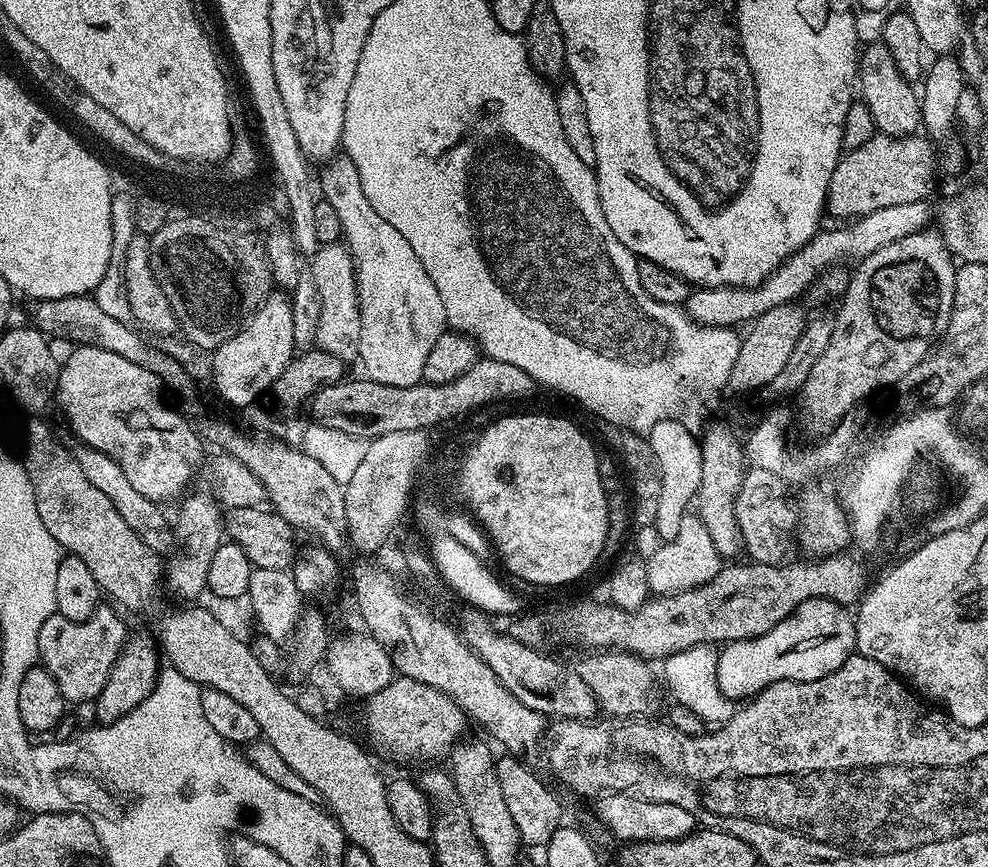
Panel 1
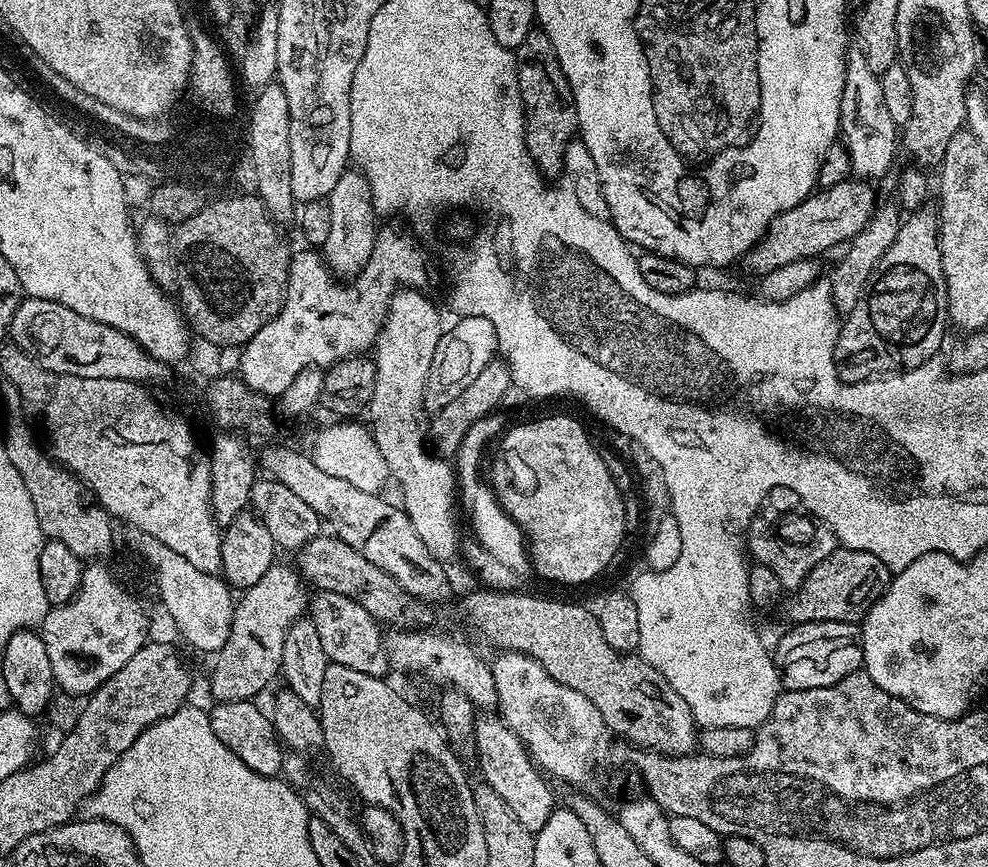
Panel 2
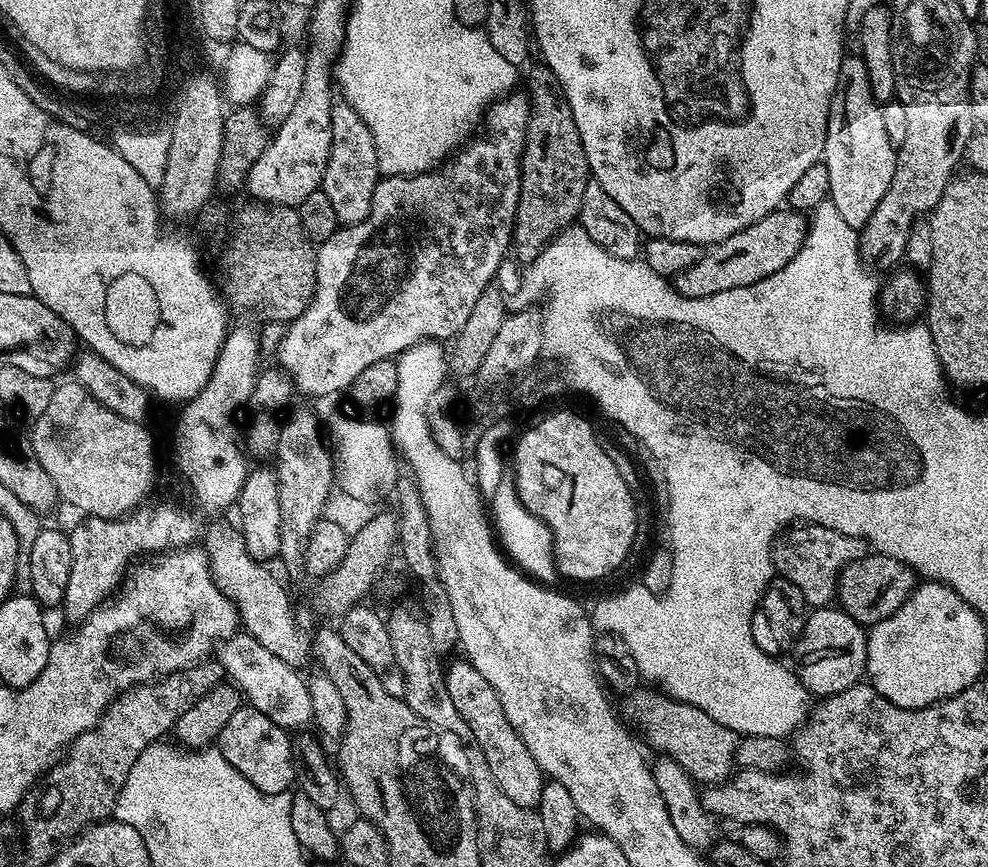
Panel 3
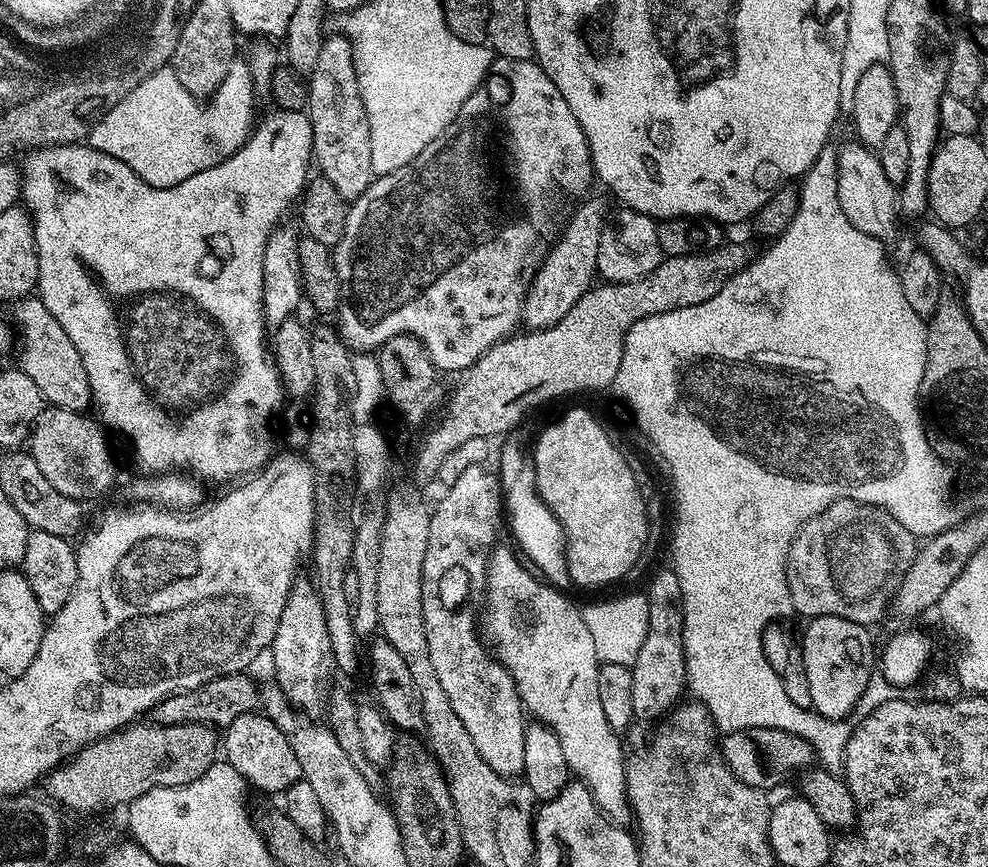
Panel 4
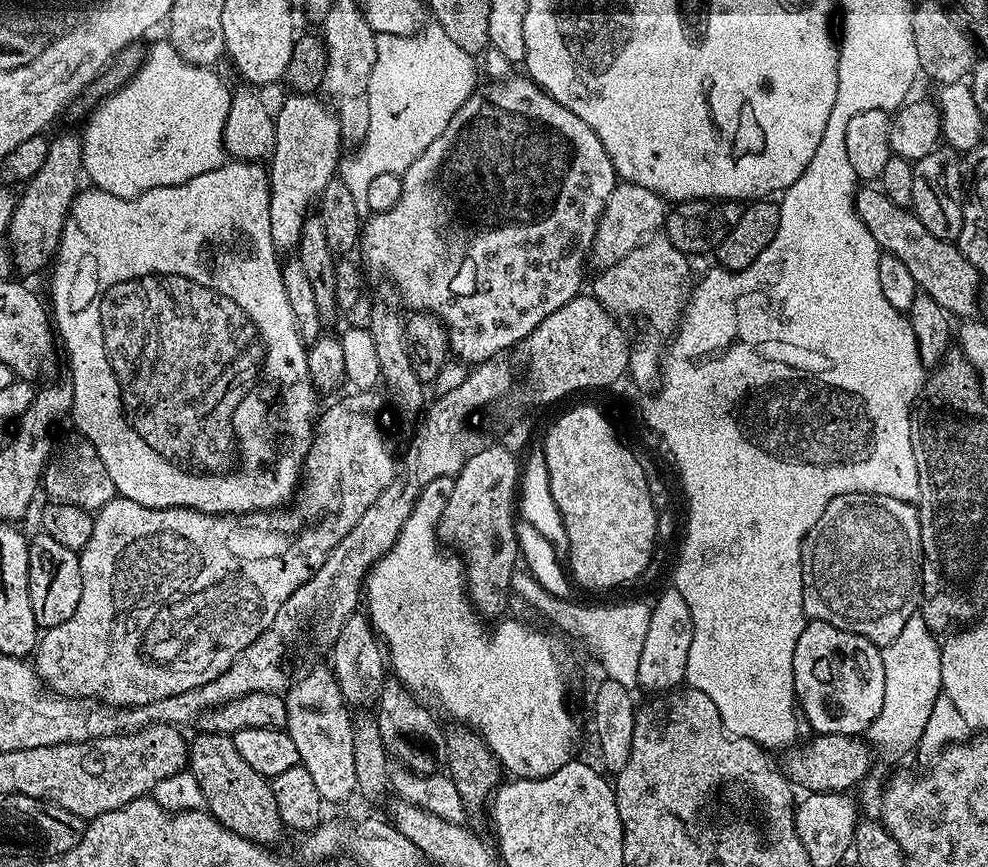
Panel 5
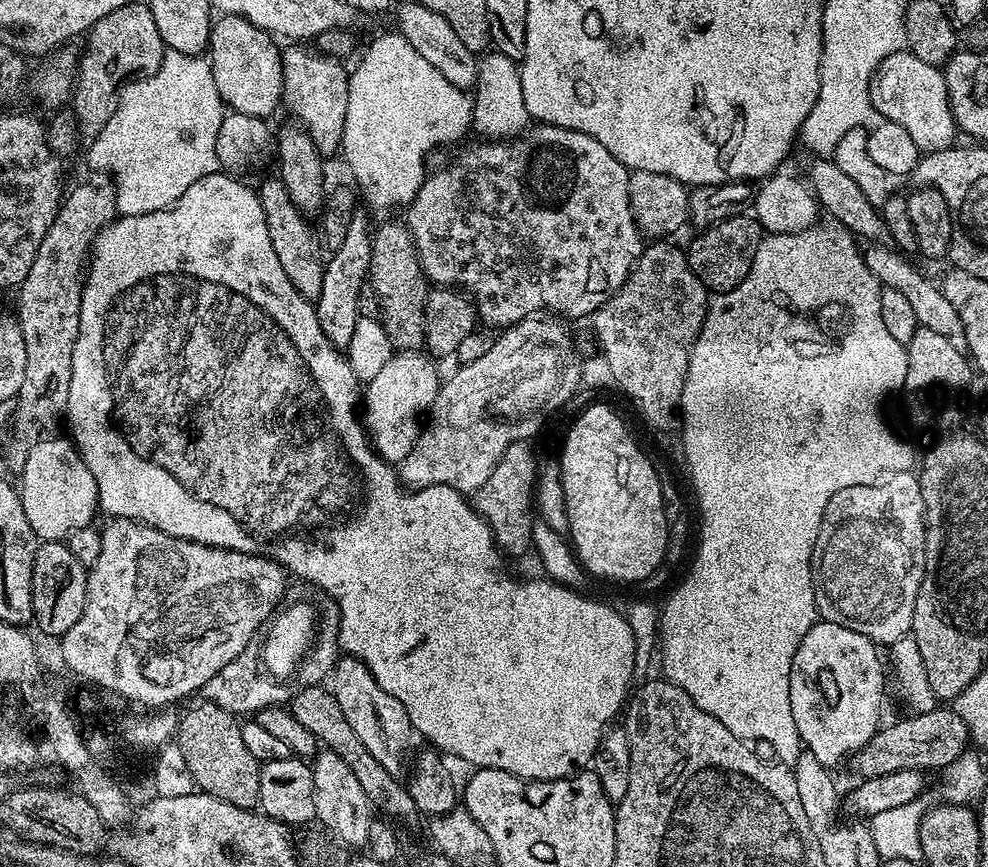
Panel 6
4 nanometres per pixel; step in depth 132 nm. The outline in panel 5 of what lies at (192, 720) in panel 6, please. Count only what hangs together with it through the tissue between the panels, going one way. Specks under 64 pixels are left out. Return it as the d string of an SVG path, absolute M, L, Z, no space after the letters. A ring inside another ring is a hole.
M200 732L191 737L188 745L188 768L194 774L204 795L207 811L220 824L225 824L239 836L265 846L275 845L275 840L286 832L274 802L274 790L269 777L258 774L238 754L231 736L217 732Z

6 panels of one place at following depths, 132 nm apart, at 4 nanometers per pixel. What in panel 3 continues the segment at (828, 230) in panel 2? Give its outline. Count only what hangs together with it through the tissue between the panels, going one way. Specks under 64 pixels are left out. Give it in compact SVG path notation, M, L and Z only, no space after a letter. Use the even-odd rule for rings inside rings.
M789 208L776 209L738 234L711 245L694 266L673 277L672 285L684 297L698 298L760 282L793 260L805 242L808 226L809 221L803 213Z

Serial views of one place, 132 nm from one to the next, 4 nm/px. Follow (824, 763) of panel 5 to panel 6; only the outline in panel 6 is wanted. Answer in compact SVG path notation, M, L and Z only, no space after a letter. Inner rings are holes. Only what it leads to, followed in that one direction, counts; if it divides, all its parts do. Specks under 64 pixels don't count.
M937 706L928 713L908 714L905 720L885 723L876 729L866 746L854 757L856 768L863 779L869 780L882 774L894 774L894 770L918 770L935 773L948 766L970 748L966 722L951 707Z

